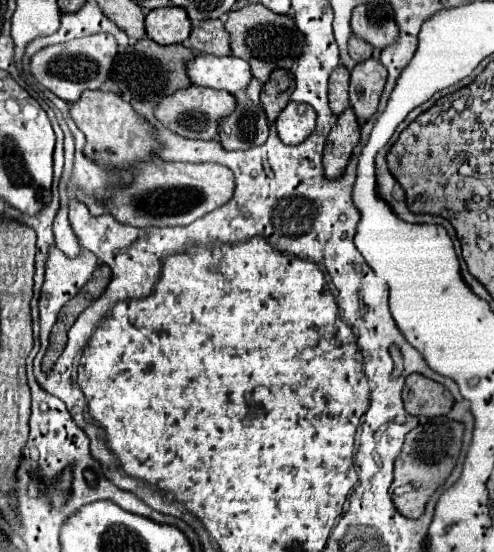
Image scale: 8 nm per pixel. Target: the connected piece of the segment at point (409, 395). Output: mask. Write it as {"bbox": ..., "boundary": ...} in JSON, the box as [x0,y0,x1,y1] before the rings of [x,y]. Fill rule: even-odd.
{"bbox":[402,374,454,416],"boundary":[[[410,374],[402,392],[404,406],[414,416],[444,416],[454,406],[452,394],[438,382],[422,376]]]}

